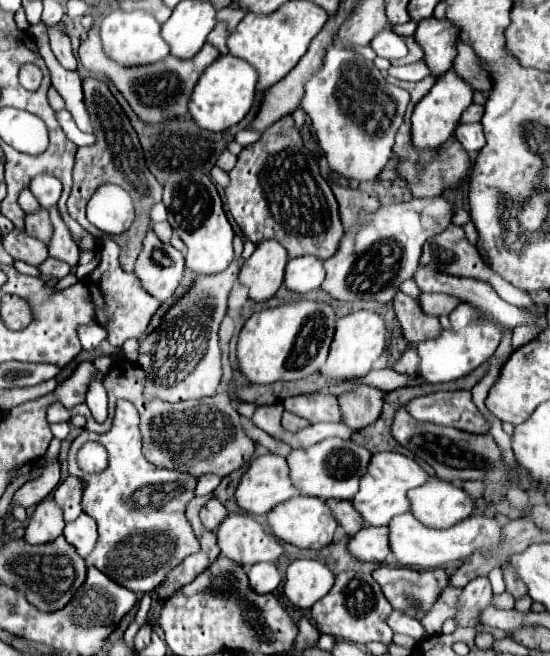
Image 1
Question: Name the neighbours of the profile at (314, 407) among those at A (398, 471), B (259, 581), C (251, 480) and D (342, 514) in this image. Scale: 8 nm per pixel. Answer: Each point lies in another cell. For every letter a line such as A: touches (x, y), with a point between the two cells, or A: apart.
A: apart
B: apart
C: apart
D: apart

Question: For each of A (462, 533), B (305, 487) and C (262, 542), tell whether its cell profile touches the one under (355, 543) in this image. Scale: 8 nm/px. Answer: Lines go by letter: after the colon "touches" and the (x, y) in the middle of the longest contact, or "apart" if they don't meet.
A: touches (389, 541)
B: apart
C: apart

